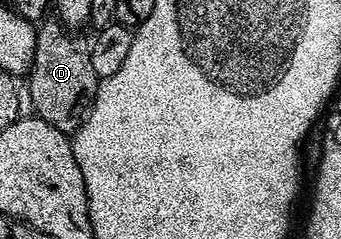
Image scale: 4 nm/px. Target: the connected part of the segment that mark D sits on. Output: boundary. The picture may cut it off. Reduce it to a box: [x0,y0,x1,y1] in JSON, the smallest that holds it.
[26,21,98,135]

